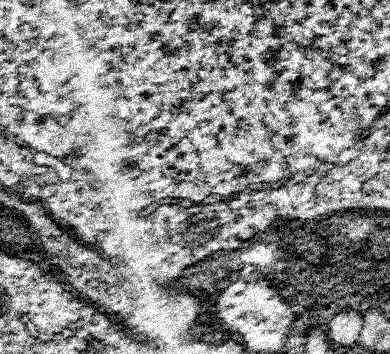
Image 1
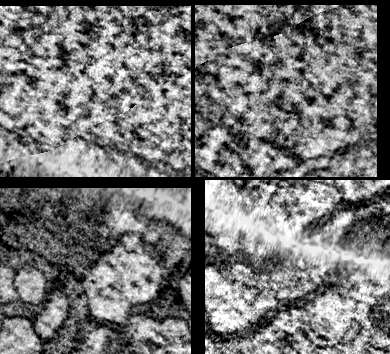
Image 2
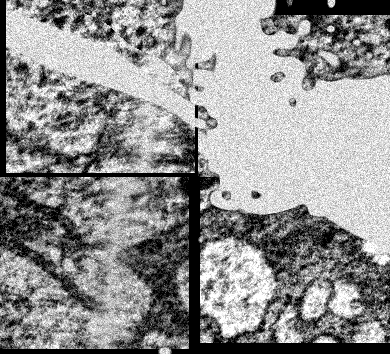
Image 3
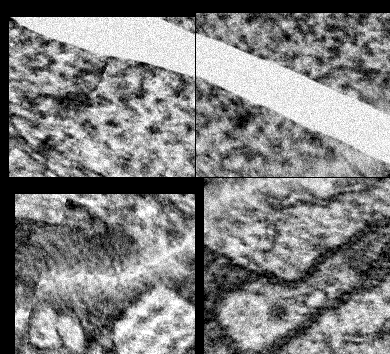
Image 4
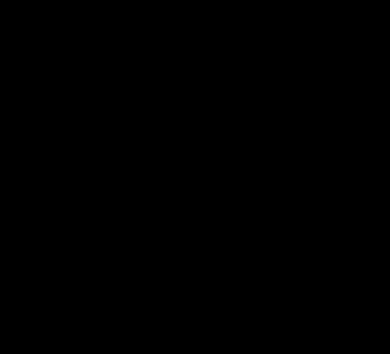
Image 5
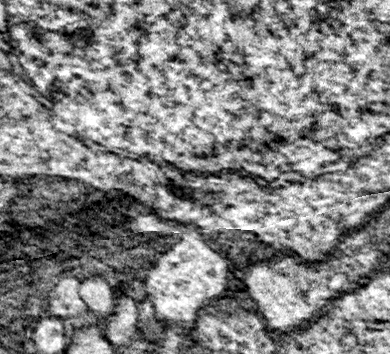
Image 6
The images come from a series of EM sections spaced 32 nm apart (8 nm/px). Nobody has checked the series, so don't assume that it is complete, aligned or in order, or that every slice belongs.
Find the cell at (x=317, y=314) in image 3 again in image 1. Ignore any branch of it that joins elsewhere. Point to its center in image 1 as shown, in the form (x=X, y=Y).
(x=343, y=328)

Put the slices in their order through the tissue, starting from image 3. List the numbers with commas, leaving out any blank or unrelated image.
3, 4, 6, 2, 1

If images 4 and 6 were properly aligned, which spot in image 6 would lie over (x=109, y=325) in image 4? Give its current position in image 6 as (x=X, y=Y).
(x=140, y=276)

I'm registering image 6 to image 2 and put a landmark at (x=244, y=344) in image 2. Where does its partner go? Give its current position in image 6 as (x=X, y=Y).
(x=302, y=335)

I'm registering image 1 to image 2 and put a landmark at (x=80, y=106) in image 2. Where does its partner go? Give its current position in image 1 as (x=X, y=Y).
(x=273, y=134)

